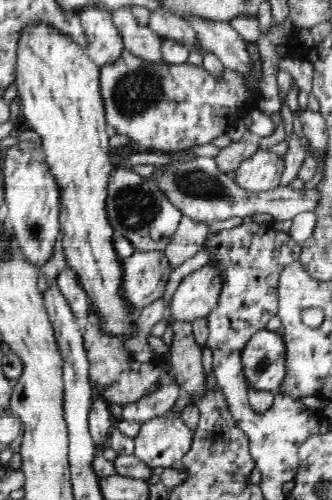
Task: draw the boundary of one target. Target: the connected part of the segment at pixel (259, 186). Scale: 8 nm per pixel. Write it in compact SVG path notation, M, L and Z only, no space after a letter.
M269 150L257 151L234 170L235 182L251 194L274 190L281 185L284 157Z

